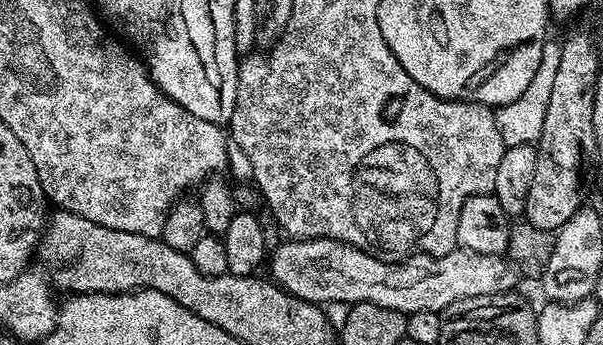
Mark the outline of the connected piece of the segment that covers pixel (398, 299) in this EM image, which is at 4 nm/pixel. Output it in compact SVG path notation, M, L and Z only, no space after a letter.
M290 238L285 242L289 243L279 244L274 251L272 248L271 258L267 263L267 271L269 267L268 274L272 282L288 295L294 295L303 301L318 305L370 303L383 305L383 309L402 311L406 316L420 311L441 313L447 305L460 299L512 292L516 288L513 286L517 283L517 275L519 276L518 268L505 255L488 255L464 249L454 249L445 255L410 255L407 259L390 261L379 255L369 255L366 251L360 251L358 247L353 247L338 239Z

